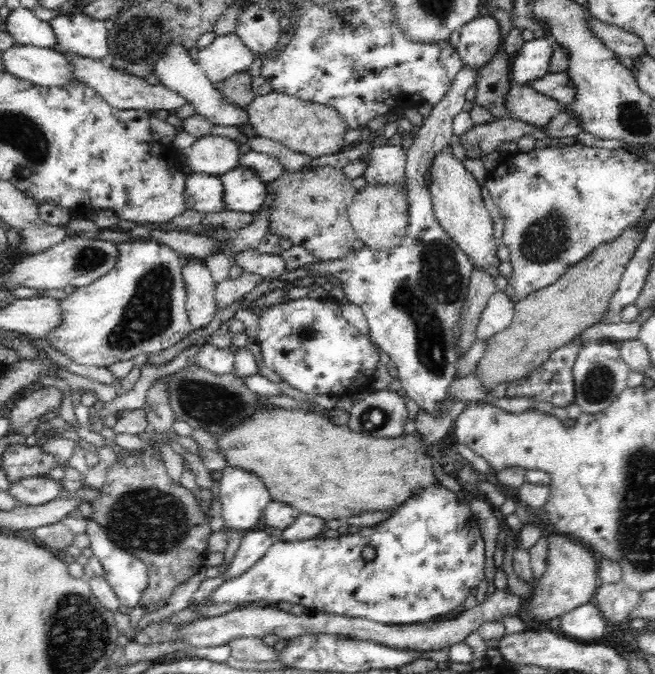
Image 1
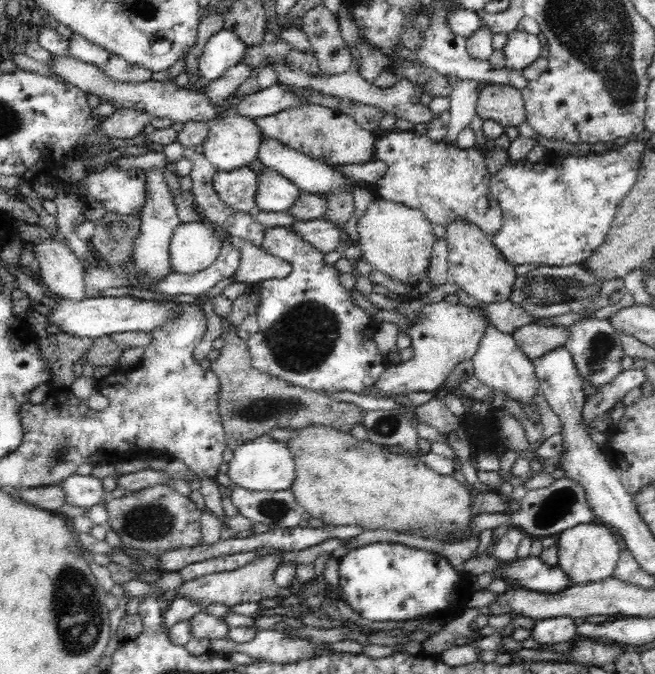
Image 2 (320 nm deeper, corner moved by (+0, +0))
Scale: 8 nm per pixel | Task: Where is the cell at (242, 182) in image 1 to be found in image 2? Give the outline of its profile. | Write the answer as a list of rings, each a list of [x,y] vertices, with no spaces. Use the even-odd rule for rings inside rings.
[[[266,167],[256,174],[255,210],[285,212],[303,194],[300,188],[277,170]]]

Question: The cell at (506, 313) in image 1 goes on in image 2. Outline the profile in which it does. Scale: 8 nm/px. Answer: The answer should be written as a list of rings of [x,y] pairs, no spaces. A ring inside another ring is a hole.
[[[445,300],[425,308],[425,320],[418,326],[400,328],[400,333],[411,337],[413,355],[409,361],[395,366],[387,366],[381,377],[371,386],[380,397],[407,395],[410,392],[433,392],[442,386],[446,375],[454,370],[459,362],[471,360],[477,352],[484,330],[492,324],[485,312],[478,312],[470,306],[451,304]]]

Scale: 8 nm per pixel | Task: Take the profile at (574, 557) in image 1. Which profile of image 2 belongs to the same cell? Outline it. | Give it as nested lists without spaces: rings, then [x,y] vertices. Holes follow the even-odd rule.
[[[596,522],[578,524],[556,537],[559,551],[558,567],[567,574],[572,585],[586,585],[610,578],[620,554],[622,542],[612,528]]]

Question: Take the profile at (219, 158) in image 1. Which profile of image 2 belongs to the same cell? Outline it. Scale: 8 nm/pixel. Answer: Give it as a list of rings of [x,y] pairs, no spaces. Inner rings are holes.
[[[229,114],[212,125],[202,153],[219,171],[248,167],[258,156],[262,136],[254,119]]]

